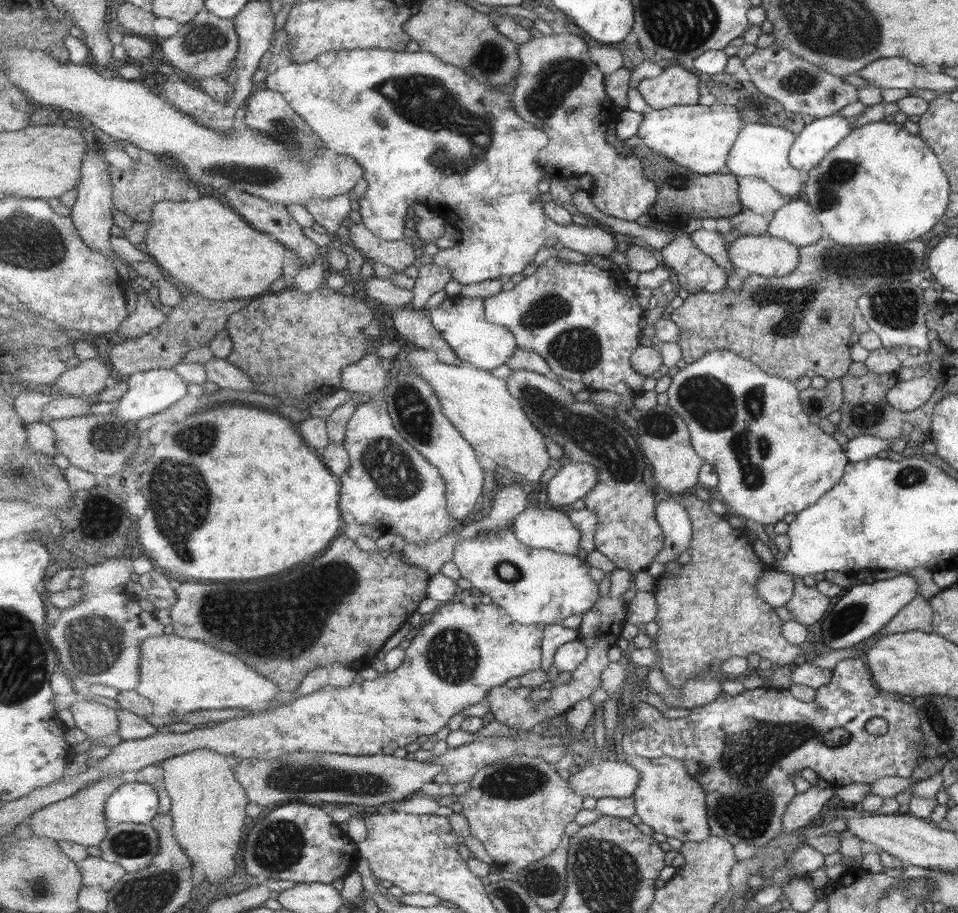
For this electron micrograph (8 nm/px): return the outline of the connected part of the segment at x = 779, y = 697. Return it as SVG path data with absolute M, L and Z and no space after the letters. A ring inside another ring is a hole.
M849 656L846 659L837 662L835 668L830 670L831 681L821 686L816 690L814 700L811 704L799 702L797 698L791 696L791 693L787 689L766 687L763 685L761 688L753 688L753 690L747 690L738 696L729 696L725 692L721 692L718 700L707 704L707 706L699 706L693 710L690 710L690 714L685 718L679 719L667 719L655 706L642 702L636 708L635 716L639 720L640 727L627 733L627 735L620 736L619 743L623 748L623 752L627 755L637 755L647 759L655 760L659 758L676 758L683 761L690 770L690 773L695 780L702 784L702 787L706 790L707 795L707 807L710 816L710 828L713 836L724 838L728 840L733 846L739 844L739 842L745 842L752 844L753 846L761 846L766 842L769 842L772 838L775 838L782 832L782 817L783 812L786 812L786 807L790 803L790 800L794 798L795 788L789 780L789 774L802 770L802 768L810 768L815 771L815 774L819 778L822 778L829 785L833 787L847 786L848 784L857 784L858 782L864 782L865 784L871 784L878 778L883 776L899 776L899 778L909 778L912 773L913 767L916 765L918 758L920 757L920 750L923 750L923 741L921 741L921 733L917 730L919 726L919 720L917 720L917 714L913 712L913 708L903 708L903 704L899 700L889 700L887 696L879 696L879 690L875 690L875 686L871 684L871 676L869 676L869 669L863 666L863 662L859 662L857 657ZM873 718L883 718L887 722L887 732L881 734L881 736L872 736L865 731L865 723Z

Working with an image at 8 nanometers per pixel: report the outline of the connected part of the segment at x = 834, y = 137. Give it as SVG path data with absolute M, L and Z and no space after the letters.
M837 114L813 119L797 132L798 138L791 145L791 168L806 172L817 167L822 158L850 134L850 125Z

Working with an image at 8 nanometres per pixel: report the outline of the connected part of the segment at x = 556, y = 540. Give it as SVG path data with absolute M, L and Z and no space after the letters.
M535 505L529 506L515 519L513 527L515 536L531 549L577 556L584 554L580 550L580 530L574 525L570 515L563 514L558 507L542 510Z

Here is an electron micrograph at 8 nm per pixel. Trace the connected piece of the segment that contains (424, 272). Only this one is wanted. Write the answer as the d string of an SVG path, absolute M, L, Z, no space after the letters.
M428 263L419 269L419 276L415 280L413 292L415 293L411 306L416 309L427 308L426 304L429 302L431 296L435 296L437 292L445 290L445 284L452 280L451 271L437 267L433 263Z

